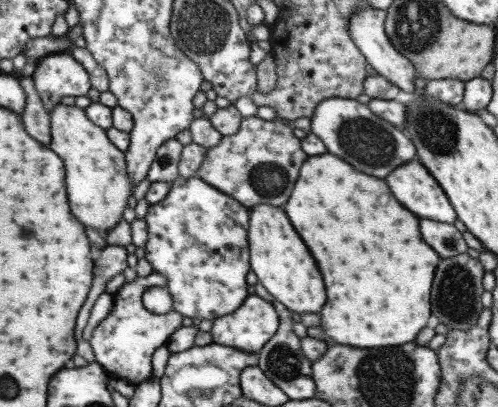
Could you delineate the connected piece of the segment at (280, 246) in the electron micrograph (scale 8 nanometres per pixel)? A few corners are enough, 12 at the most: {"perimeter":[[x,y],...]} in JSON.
{"perimeter":[[282,208],[249,210],[257,282],[292,312],[320,312],[318,266]]}

